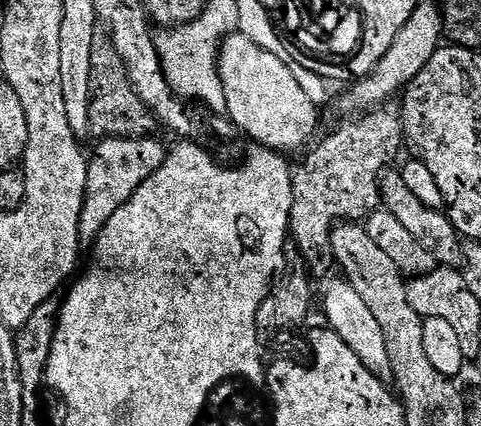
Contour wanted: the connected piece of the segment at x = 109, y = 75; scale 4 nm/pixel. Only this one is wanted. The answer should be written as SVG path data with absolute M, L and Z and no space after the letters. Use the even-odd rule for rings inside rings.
M99 36L92 44L92 100L88 108L88 120L90 134L98 140L148 138L159 129L154 114L142 103L140 96L136 96L120 56L106 36Z

